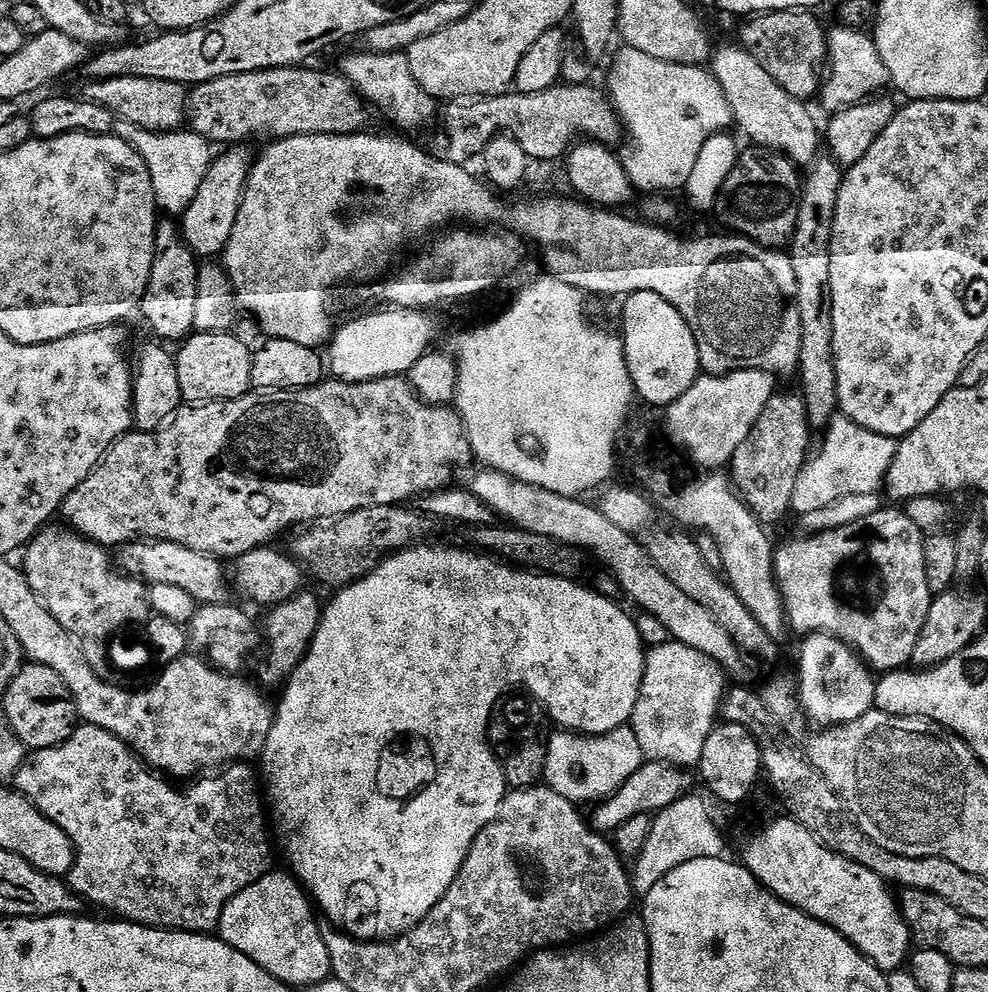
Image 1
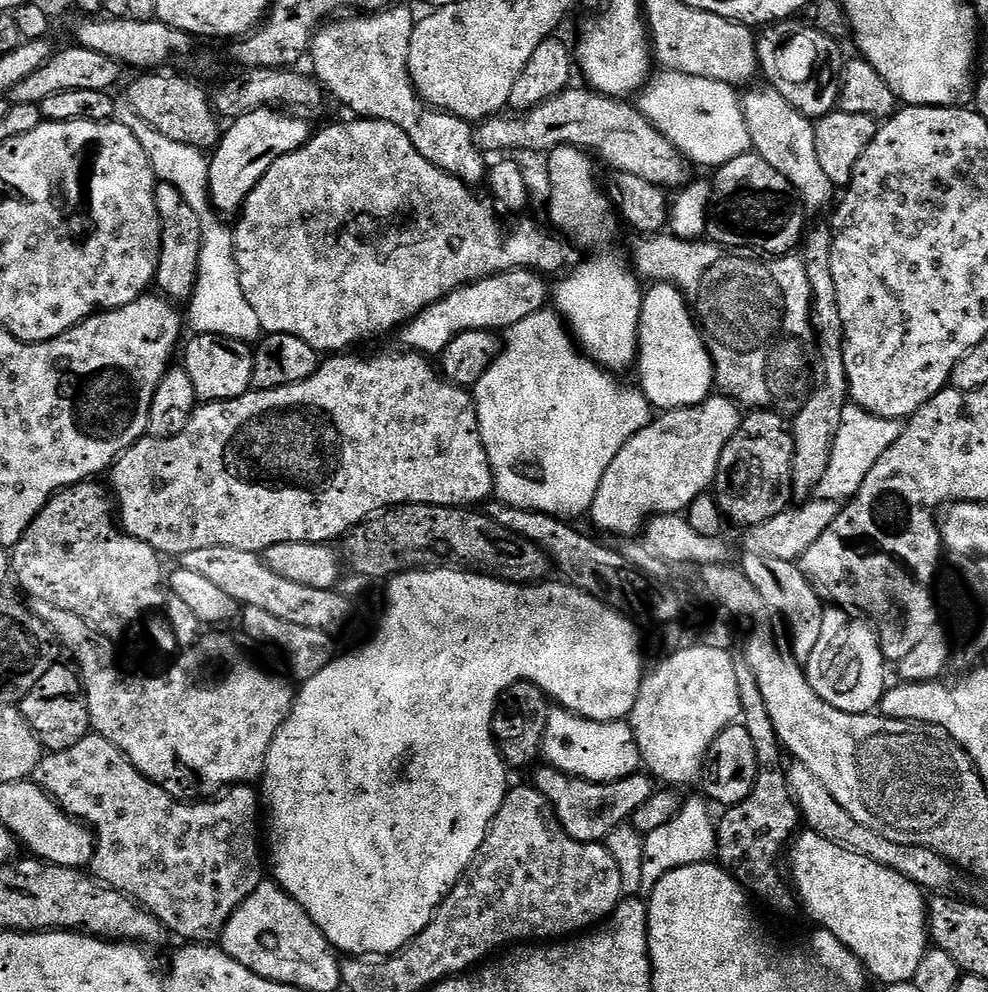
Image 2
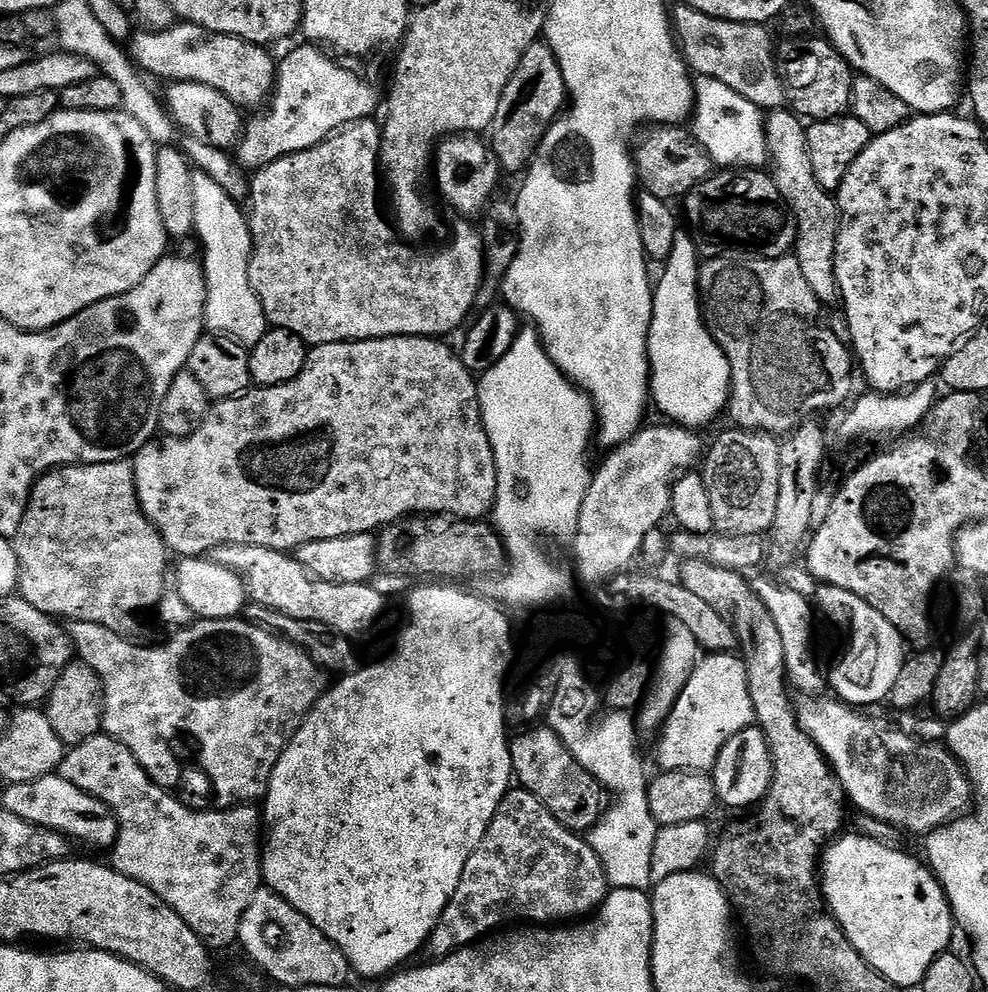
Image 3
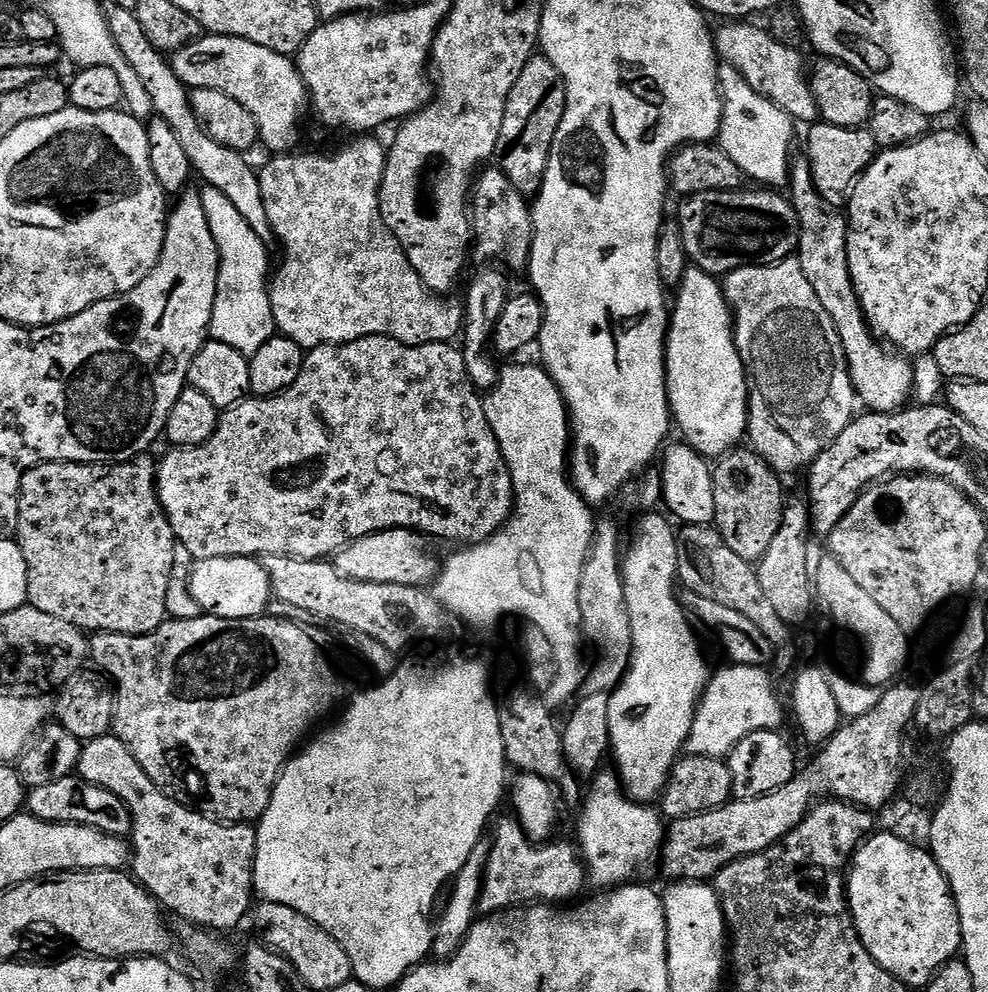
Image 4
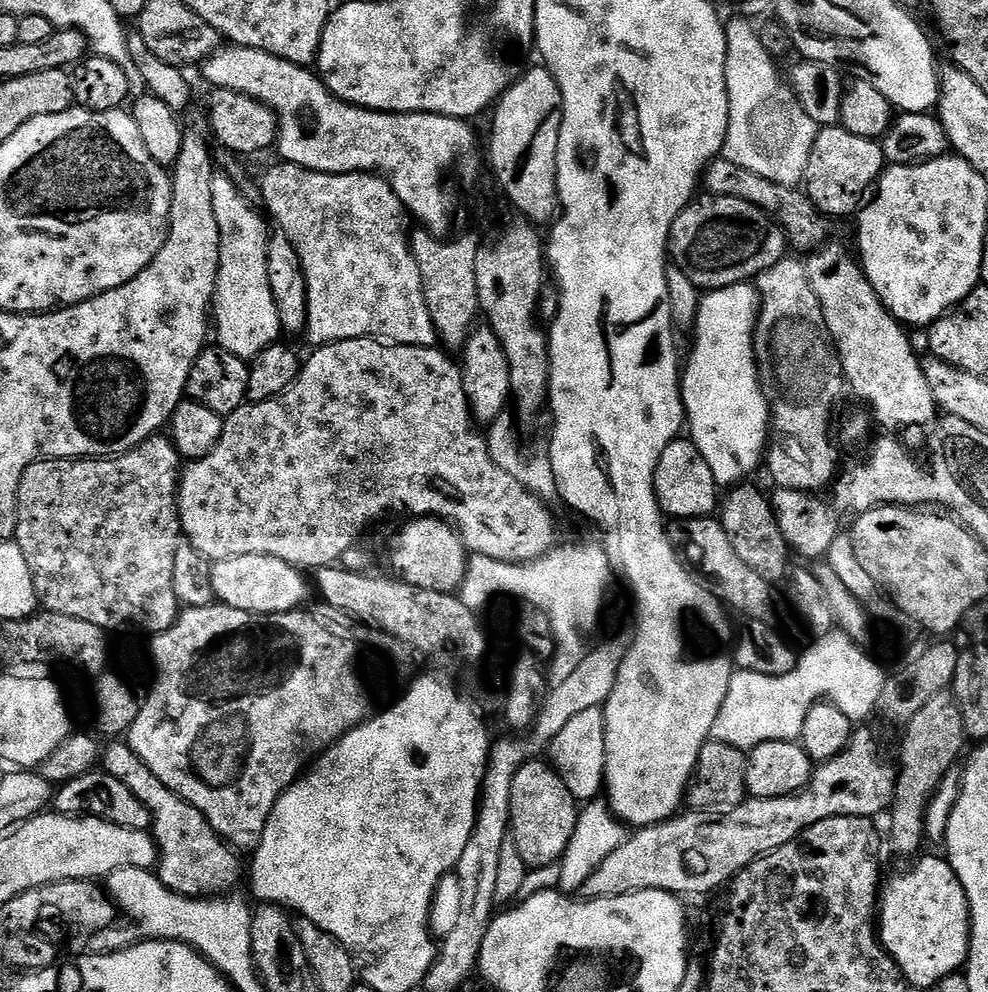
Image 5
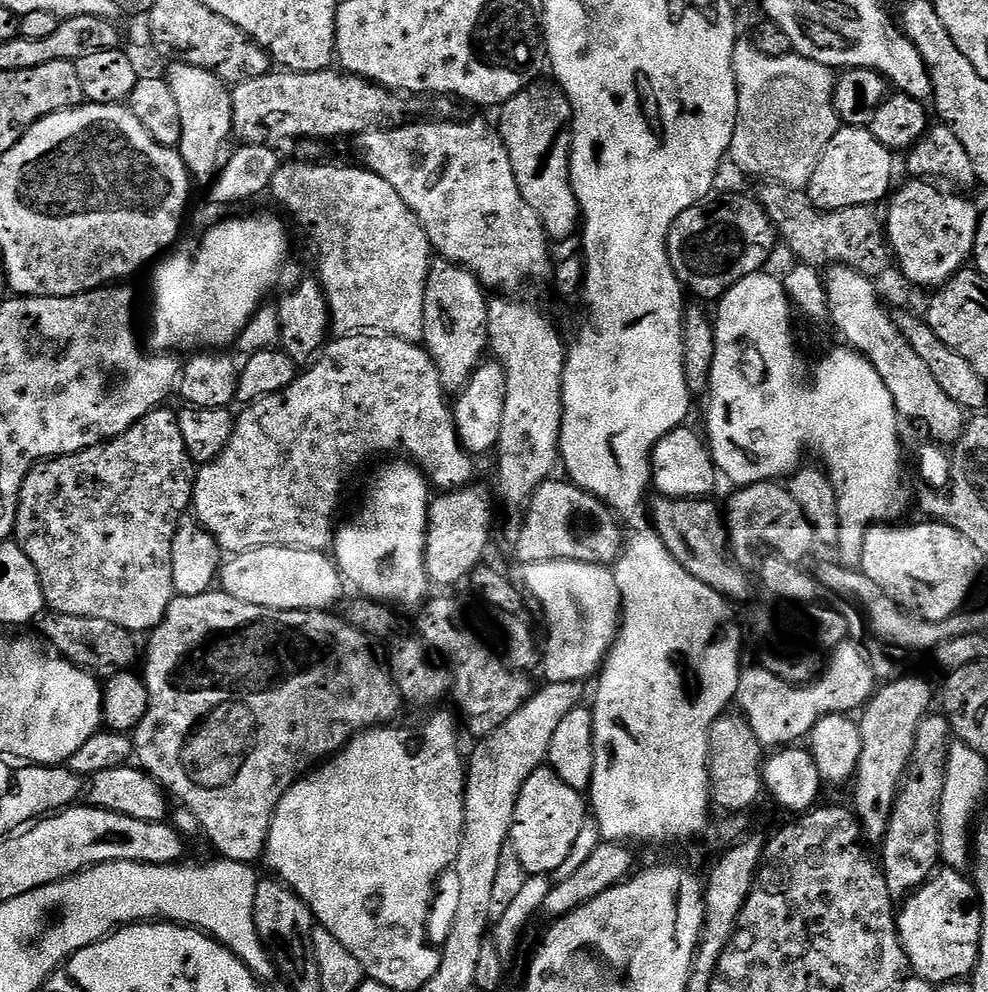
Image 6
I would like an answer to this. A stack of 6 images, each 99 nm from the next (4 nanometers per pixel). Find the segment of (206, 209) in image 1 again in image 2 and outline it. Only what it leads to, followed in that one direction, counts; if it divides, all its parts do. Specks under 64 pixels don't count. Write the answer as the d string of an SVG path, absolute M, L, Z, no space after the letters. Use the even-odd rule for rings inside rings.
M259 108L231 121L223 129L220 142L209 157L208 194L213 209L219 213L239 211L245 198L278 158L294 154L294 150L312 139L314 128L304 120L307 119L288 110Z

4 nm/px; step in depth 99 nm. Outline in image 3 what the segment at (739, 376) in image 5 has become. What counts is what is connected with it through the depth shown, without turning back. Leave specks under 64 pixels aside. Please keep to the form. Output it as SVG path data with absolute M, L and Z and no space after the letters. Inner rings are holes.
M687 235L676 236L674 250L654 288L652 325L648 331L650 396L673 425L704 430L727 409L732 395L732 370L704 319L700 295L702 256L695 239Z

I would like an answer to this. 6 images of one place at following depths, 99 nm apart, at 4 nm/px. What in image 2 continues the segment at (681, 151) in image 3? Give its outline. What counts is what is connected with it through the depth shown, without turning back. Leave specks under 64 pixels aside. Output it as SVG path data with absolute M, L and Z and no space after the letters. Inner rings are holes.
M588 86L576 87L565 88L557 96L550 97L549 100L534 106L528 112L489 116L488 119L479 121L474 132L476 145L485 154L491 154L491 152L516 154L512 152L518 151L519 148L525 148L528 152L547 154L554 151L555 148L578 148L589 154L595 154L597 157L600 155L609 164L609 169L634 174L646 182L654 182L654 186L665 190L679 190L693 179L694 168L690 161L677 150L674 142L670 142L670 138L666 138L640 113L639 107L635 103L624 98L604 96L601 92Z

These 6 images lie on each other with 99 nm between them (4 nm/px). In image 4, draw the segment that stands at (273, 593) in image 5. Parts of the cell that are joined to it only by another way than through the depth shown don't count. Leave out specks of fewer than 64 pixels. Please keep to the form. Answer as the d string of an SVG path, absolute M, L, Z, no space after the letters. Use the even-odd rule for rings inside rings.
M250 556L195 561L192 566L190 588L201 613L227 620L249 620L255 616L265 615L273 599L268 571L259 559Z

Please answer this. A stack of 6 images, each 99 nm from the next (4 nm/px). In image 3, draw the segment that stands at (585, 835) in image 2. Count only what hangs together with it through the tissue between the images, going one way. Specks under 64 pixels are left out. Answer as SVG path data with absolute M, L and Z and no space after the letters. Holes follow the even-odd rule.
M532 726L510 744L512 754L512 775L515 783L525 788L566 830L577 834L587 834L610 807L610 796L598 778L590 770L582 767L570 754L570 750L560 740L558 734L547 726Z

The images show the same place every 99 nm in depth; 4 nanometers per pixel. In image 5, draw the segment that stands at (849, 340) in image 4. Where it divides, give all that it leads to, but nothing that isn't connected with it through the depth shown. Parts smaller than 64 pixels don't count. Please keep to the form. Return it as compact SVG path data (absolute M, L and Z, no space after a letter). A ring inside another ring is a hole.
M825 243L815 249L807 257L806 267L810 286L814 286L814 294L818 294L818 302L822 306L822 314L826 314L826 326L830 326L830 334L836 343L836 349L842 362L845 381L876 411L876 420L881 429L908 428L915 422L916 416L920 420L935 421L938 409L934 402L934 394L930 394L930 385L926 383L926 374L920 365L921 357L912 348L909 333L905 325L895 320L886 310L886 306L878 298L874 286L866 278L859 259L848 253L844 244Z

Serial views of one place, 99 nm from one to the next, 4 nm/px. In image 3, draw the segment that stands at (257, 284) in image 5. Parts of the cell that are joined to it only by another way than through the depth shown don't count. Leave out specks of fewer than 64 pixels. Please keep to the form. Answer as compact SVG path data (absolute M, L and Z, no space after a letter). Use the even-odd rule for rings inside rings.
M193 171L195 239L204 243L204 277L206 278L206 306L204 327L213 336L237 340L251 350L270 331L262 302L250 286L250 258L252 235L245 209L214 182L205 172Z

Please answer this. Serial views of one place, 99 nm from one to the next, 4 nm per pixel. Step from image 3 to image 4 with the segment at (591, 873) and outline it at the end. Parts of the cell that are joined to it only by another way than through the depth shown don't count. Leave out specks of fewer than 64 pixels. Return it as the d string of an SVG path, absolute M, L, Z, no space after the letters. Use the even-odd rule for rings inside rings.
M516 818L504 820L496 828L488 849L488 865L484 867L484 885L480 891L479 911L484 914L506 912L510 908L523 908L533 904L555 905L557 902L572 902L576 895L586 887L585 863L573 845L536 843L526 835L523 826Z

